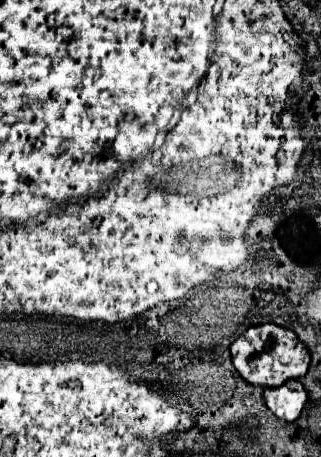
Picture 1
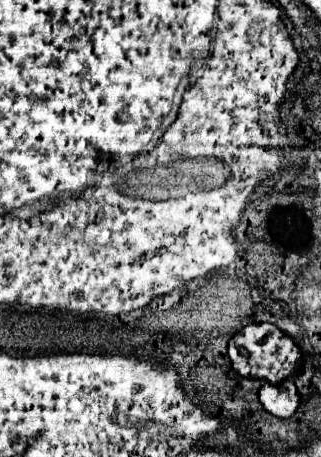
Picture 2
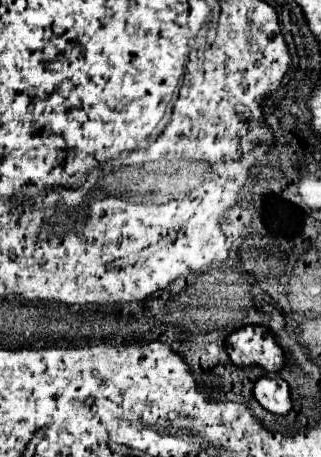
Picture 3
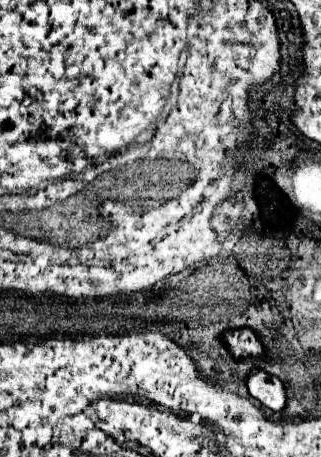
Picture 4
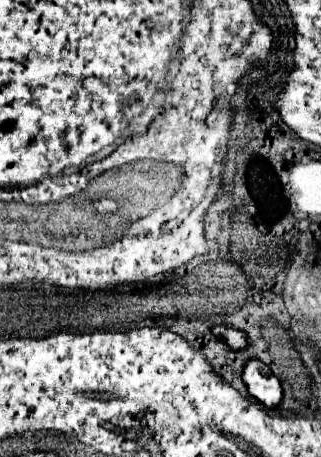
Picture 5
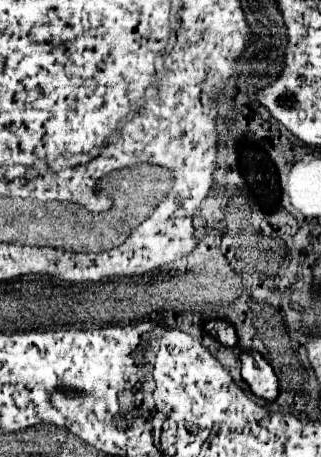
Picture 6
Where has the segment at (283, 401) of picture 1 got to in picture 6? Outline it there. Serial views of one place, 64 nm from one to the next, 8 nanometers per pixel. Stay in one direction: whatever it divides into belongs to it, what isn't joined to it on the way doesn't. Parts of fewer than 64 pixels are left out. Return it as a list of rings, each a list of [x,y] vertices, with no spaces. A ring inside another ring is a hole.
[[[246,350],[240,352],[240,364],[242,364],[242,378],[250,384],[252,392],[262,400],[276,400],[278,378],[268,360],[256,350]]]

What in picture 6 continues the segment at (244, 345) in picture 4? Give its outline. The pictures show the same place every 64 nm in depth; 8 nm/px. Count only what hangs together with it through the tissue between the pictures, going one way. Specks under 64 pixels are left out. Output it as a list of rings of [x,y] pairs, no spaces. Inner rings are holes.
[[[208,320],[204,324],[204,330],[210,332],[222,346],[236,346],[238,344],[234,328],[224,320]]]

